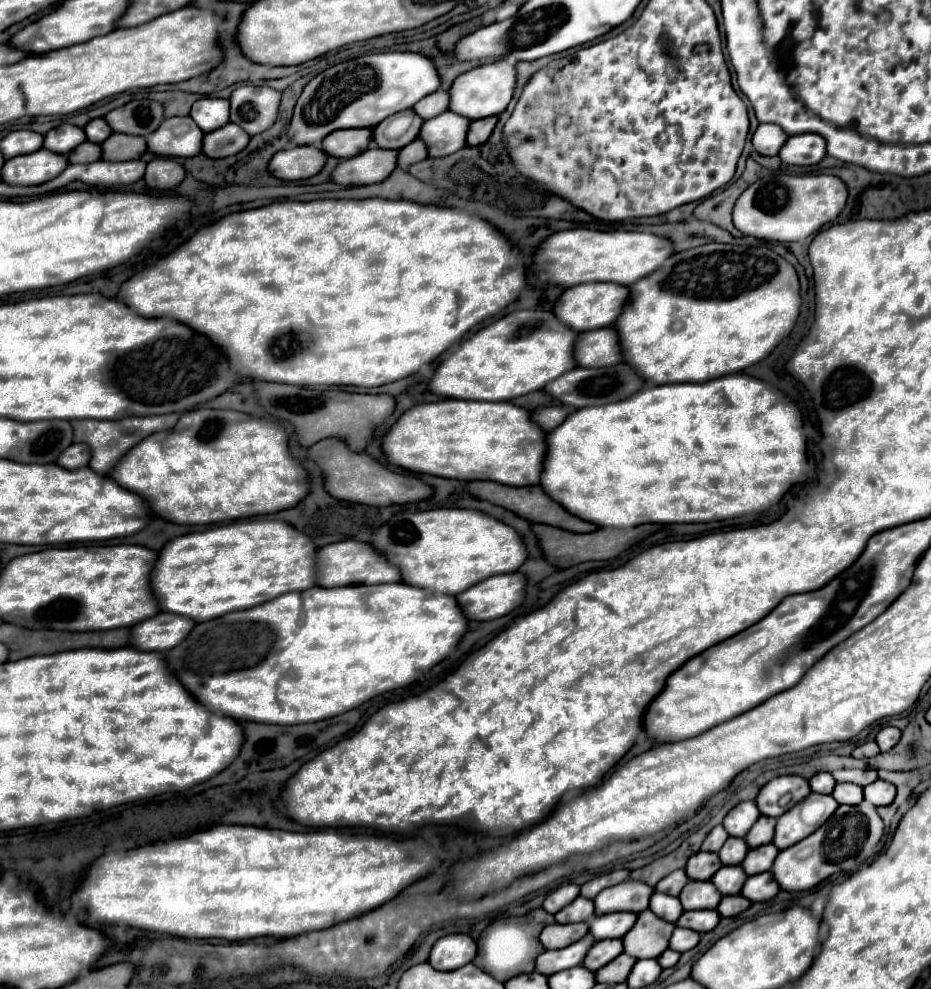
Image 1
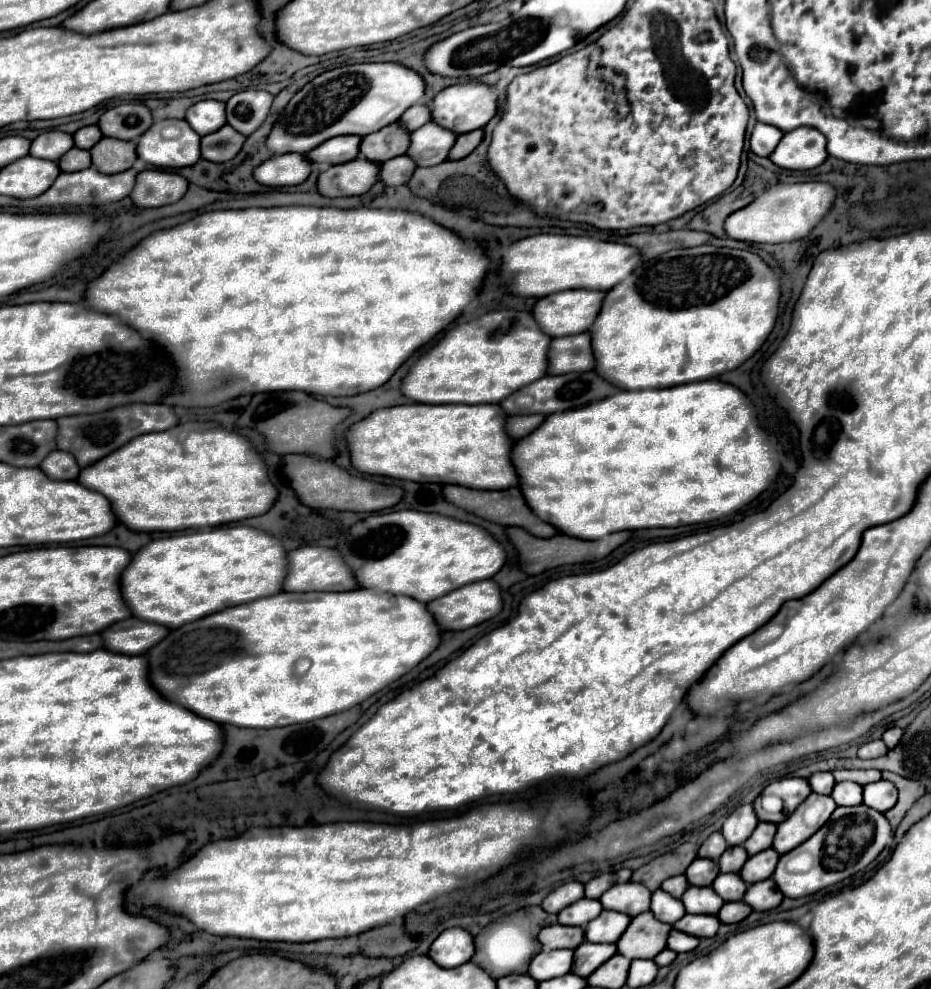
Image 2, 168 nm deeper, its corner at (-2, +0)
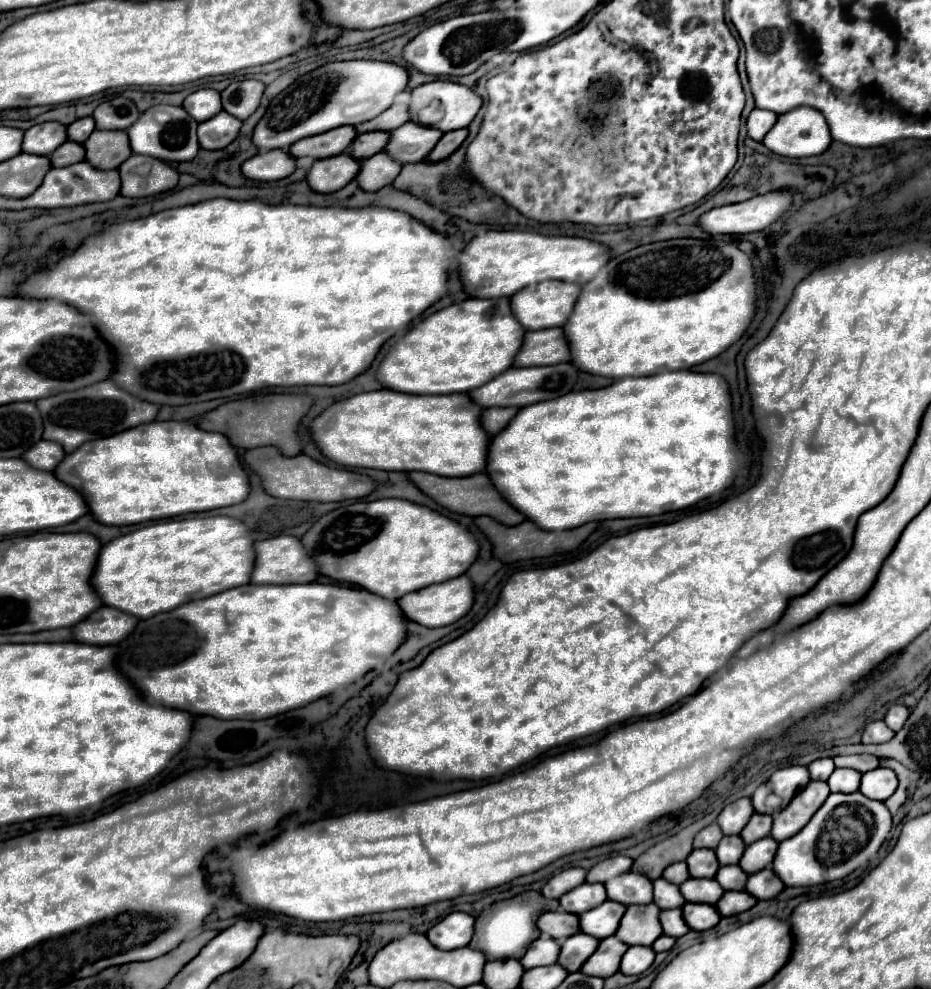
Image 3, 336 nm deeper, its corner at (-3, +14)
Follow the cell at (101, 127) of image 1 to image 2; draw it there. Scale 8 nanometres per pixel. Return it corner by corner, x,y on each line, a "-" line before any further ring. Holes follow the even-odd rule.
86,126
74,134
74,146
82,148
82,150
90,150
100,138
102,138
102,134
100,134
98,126

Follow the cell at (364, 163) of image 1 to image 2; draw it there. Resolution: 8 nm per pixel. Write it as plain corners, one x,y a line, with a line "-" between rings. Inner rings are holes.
364,158
350,160
346,164
330,166
318,176
318,192
328,198
338,196
360,196
372,188
378,180
378,164
366,162

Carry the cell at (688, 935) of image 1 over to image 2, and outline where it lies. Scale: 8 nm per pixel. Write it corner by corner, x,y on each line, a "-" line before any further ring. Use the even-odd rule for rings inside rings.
670,930
670,938
668,938
668,948
674,952
690,952
698,946
698,938
684,934
680,930

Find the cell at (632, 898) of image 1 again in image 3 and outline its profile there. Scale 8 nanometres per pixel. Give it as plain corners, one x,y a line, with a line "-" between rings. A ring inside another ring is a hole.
625,872
605,882
607,898
621,902
625,906
631,904
649,904
653,902
653,886
651,880
639,872

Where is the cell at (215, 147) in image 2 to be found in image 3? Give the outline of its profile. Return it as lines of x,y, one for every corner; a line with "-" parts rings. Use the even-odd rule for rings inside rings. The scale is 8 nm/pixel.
219,112
211,120
205,120
199,124
199,128
197,128
199,144
205,150
223,150
237,138
241,126
243,126
243,122
239,118
235,118
227,112

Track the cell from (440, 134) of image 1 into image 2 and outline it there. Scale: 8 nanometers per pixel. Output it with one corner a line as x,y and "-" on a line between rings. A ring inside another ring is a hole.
428,122
410,134
410,148
406,154
414,158
416,166
436,166
438,162
444,162
448,158
454,142
454,132
444,130
434,122

